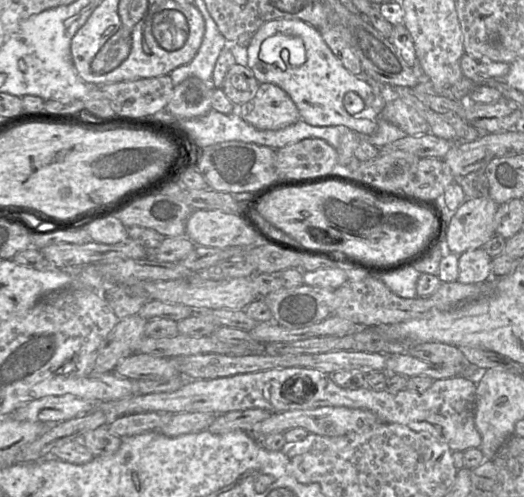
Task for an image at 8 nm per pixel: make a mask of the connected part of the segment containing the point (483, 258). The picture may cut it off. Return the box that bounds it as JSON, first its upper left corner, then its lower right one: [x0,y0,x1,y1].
[458,248,492,284]

